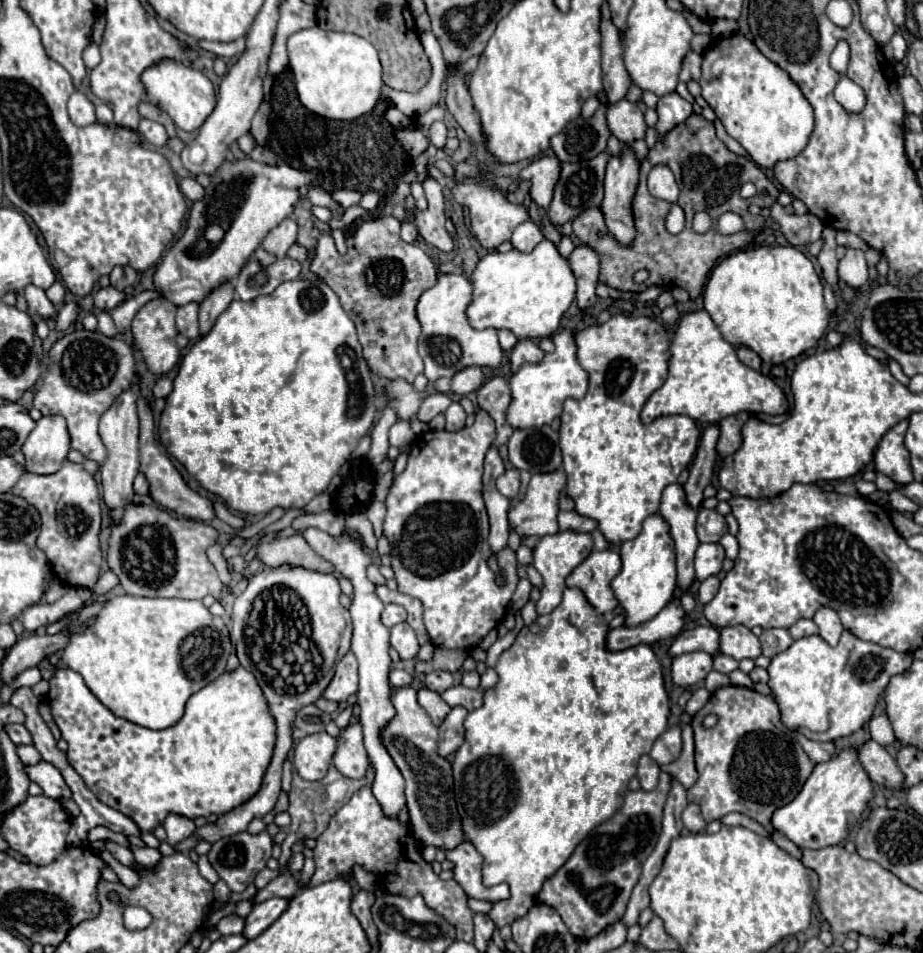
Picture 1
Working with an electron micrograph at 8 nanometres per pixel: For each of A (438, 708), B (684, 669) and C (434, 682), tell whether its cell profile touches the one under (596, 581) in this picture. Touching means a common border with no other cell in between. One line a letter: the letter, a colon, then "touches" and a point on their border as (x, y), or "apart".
A: apart
B: apart
C: apart

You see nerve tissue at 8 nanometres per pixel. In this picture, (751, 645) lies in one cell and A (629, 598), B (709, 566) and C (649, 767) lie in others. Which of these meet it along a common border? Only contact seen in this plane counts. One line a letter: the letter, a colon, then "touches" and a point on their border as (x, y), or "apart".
A: apart
B: apart
C: apart

